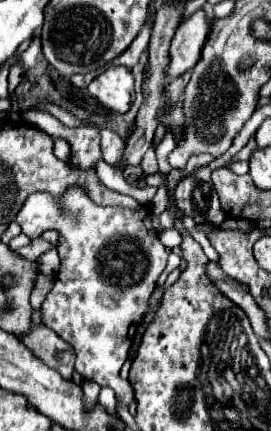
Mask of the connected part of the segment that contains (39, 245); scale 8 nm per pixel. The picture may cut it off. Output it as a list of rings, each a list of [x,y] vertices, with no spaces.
[[[36,238],[36,240],[32,240],[28,246],[16,250],[16,252],[18,252],[20,256],[24,256],[24,260],[38,260],[38,256],[44,254],[48,248],[52,248],[52,244],[48,244],[48,242],[42,240],[42,238]]]

